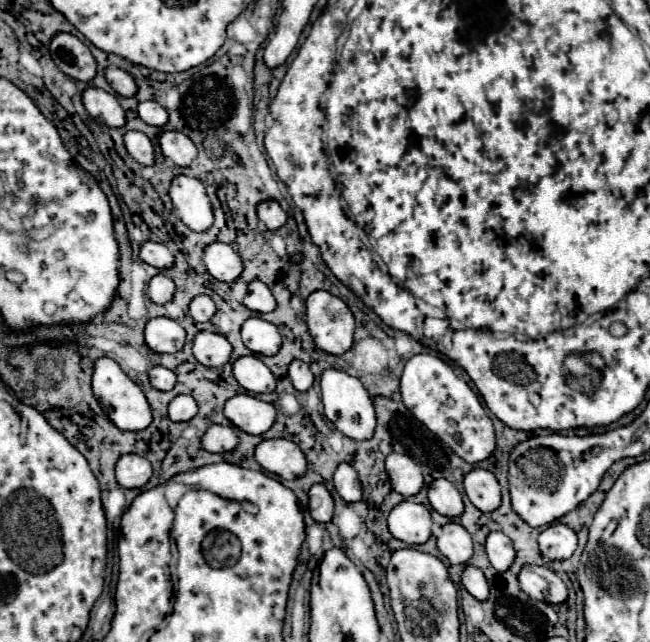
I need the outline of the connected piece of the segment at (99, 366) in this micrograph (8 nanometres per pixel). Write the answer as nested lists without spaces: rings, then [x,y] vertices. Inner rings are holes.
[[[101,357],[95,363],[95,373],[93,373],[93,393],[97,397],[97,401],[101,403],[103,411],[107,411],[109,419],[121,429],[121,431],[143,431],[151,425],[153,415],[151,415],[151,407],[141,391],[139,385],[135,385],[123,371],[121,367],[109,359],[109,357]]]

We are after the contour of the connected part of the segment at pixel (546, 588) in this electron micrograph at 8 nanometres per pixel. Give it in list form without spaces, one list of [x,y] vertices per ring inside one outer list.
[[[523,565],[519,573],[519,583],[523,591],[535,599],[543,601],[549,605],[559,605],[567,601],[567,587],[561,581],[561,577],[547,569],[547,567],[537,567],[537,565]]]

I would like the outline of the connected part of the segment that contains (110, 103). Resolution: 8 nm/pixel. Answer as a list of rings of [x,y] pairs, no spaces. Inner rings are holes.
[[[89,87],[83,91],[83,103],[89,115],[107,127],[123,127],[125,125],[125,111],[119,105],[119,99],[103,89]]]

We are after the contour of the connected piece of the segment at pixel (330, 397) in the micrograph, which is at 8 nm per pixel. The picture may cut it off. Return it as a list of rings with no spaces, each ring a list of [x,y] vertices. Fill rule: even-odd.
[[[327,369],[321,377],[321,393],[323,393],[325,417],[335,425],[335,429],[339,429],[343,435],[347,435],[349,439],[355,439],[355,441],[365,441],[365,439],[373,437],[375,427],[377,427],[373,401],[357,377],[351,377],[345,371]]]

